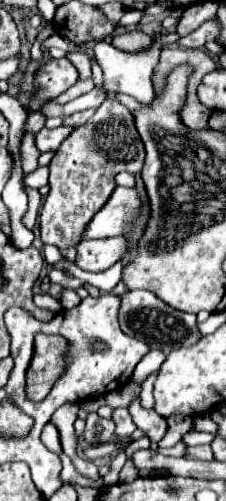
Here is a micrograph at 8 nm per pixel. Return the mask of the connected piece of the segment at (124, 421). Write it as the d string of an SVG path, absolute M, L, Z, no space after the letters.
M127 408L115 409L118 409L115 413L114 411L112 413L112 419L116 424L115 436L116 438L120 438L120 440L124 440L124 438L128 438L128 436L132 436L136 432L136 426L134 426L132 416L130 416Z

